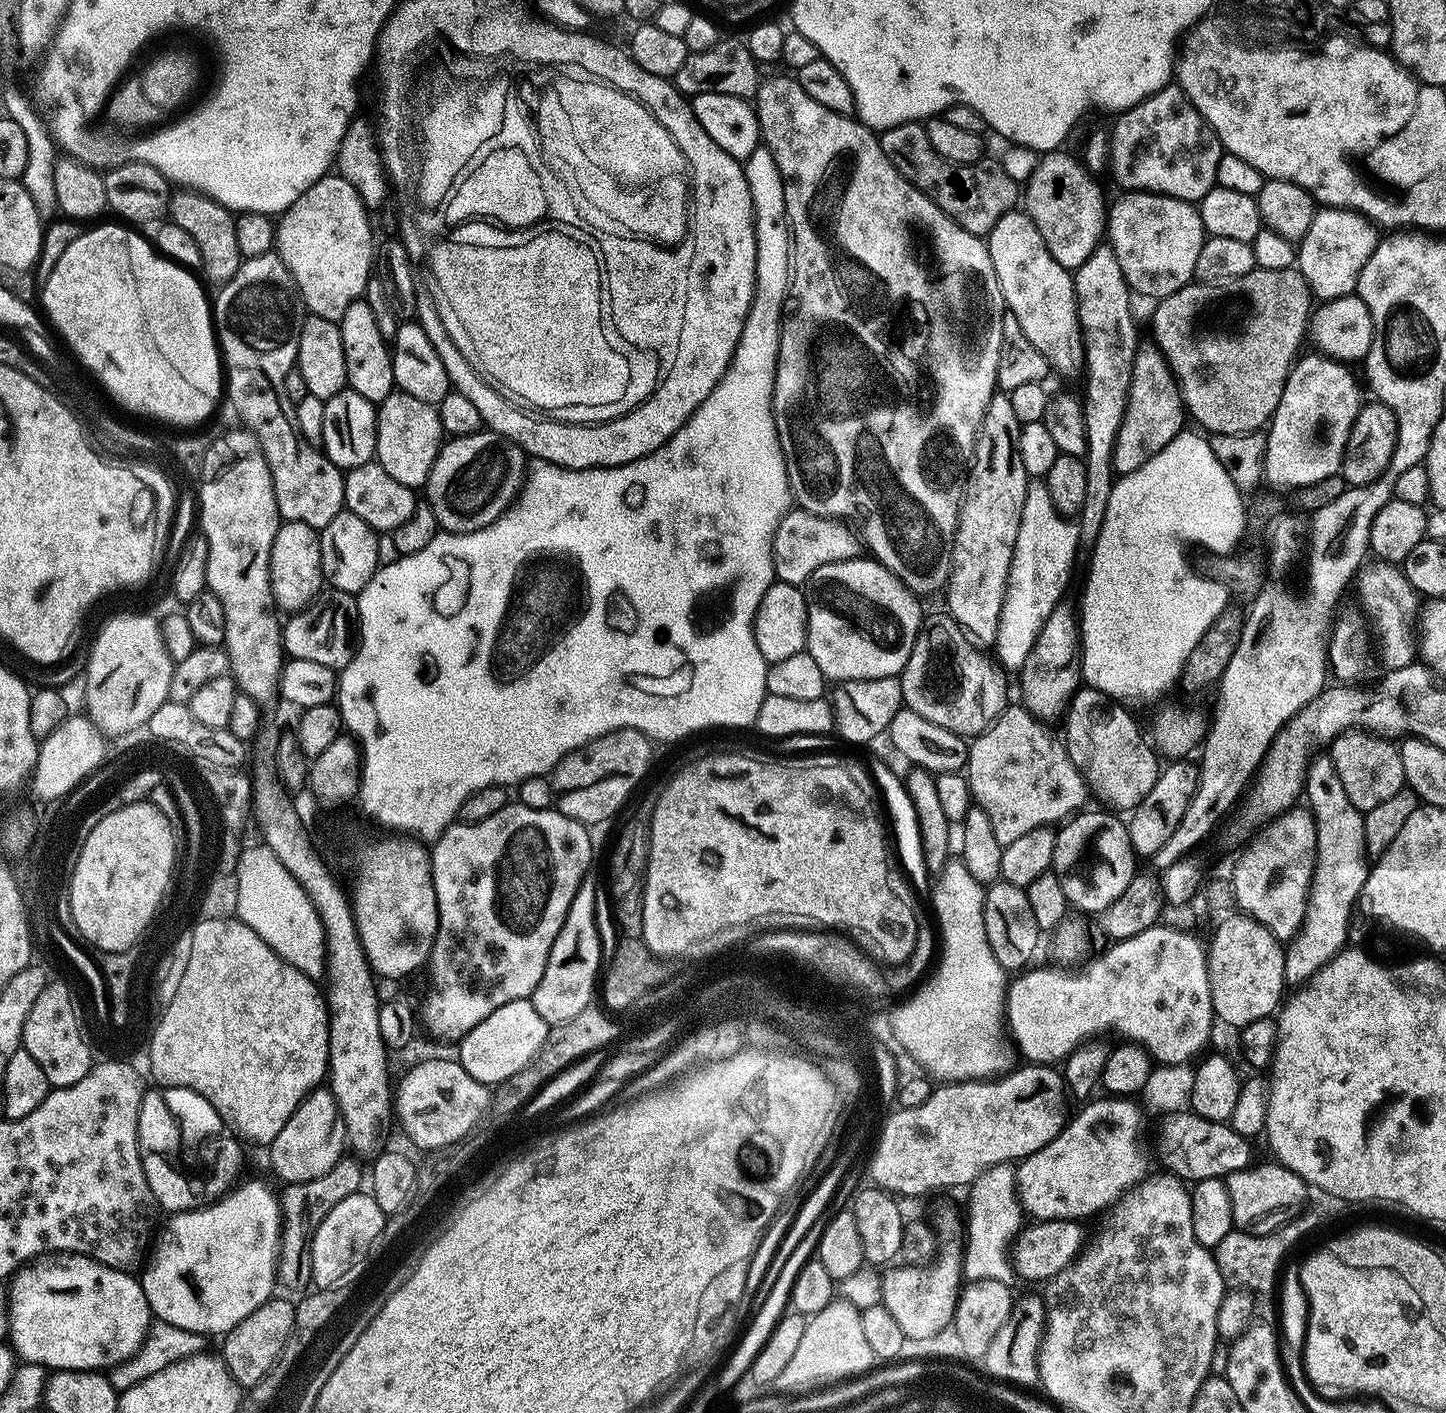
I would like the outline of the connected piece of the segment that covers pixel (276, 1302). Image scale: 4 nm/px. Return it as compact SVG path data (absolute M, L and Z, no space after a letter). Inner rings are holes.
M273 1298L267 1300L262 1306L258 1306L254 1314L246 1314L246 1318L238 1322L238 1326L234 1326L226 1333L222 1340L224 1343L222 1359L228 1367L233 1383L247 1390L255 1387L271 1371L291 1334L295 1324L295 1314L296 1304L293 1301Z

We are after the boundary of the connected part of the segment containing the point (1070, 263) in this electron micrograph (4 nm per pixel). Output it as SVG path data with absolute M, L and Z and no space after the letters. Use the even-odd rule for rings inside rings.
M1062 150L1045 153L1024 190L1025 211L1038 226L1051 256L1063 268L1075 270L1093 253L1106 230L1106 200L1083 163Z

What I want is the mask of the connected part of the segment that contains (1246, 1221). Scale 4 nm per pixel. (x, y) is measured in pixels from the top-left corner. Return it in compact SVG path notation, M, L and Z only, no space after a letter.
M1279 1162L1258 1164L1230 1173L1226 1183L1230 1194L1233 1225L1241 1232L1266 1234L1276 1231L1305 1211L1304 1199L1310 1193L1310 1188L1298 1174L1294 1174Z

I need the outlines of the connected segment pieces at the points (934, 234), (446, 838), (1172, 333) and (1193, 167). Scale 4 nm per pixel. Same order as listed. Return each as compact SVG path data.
M791 75L776 76L773 80L765 79L754 97L756 120L760 124L760 139L763 147L774 154L774 162L778 162L778 170L784 179L784 193L786 194L786 210L788 222L792 233L792 246L790 249L790 283L788 286L788 301L784 319L780 322L780 349L778 350L778 362L776 363L776 377L774 378L774 390L772 391L772 417L776 423L776 433L780 439L780 449L784 455L784 465L788 475L788 485L792 491L792 499L797 509L809 512L815 516L824 516L827 520L847 522L853 529L858 530L859 539L863 547L870 551L871 559L878 561L886 570L890 570L900 581L906 585L917 598L925 598L931 592L936 592L945 587L948 575L952 572L952 547L956 537L956 527L960 517L960 504L964 501L964 488L968 485L968 474L972 457L976 450L976 438L980 434L980 423L986 415L986 406L990 402L992 393L997 391L996 375L998 374L998 362L1002 350L1002 318L1005 314L1004 299L1002 298L1002 286L998 286L998 274L994 274L994 262L990 262L987 243L981 237L970 234L958 226L934 203L924 192L919 192L907 178L900 173L886 158L886 154L880 145L880 137L867 124L861 124L859 119L842 114L834 114L834 110L826 110L826 106L818 106L802 86Z
M509 802L498 814L490 814L486 822L477 824L462 824L453 822L439 840L430 848L432 862L432 881L434 894L438 902L438 930L432 943L430 969L432 968L432 993L424 1004L422 1020L428 1023L428 1028L436 1036L444 1040L459 1042L482 1018L490 1018L498 1006L506 1006L506 1002L527 1000L531 997L538 982L542 982L542 974L546 974L546 962L550 958L550 946L554 946L554 938L558 938L558 930L562 930L562 922L566 922L566 914L570 910L570 902L574 902L574 894L578 886L586 879L589 873L588 863L592 860L592 836L587 827L578 823L574 818L566 818L558 810L530 810L518 802Z
M1295 267L1286 270L1266 270L1265 268L1254 269L1250 274L1242 274L1242 278L1230 278L1220 280L1217 284L1206 284L1203 282L1193 282L1179 288L1174 294L1164 297L1155 305L1152 312L1152 336L1161 355L1164 356L1165 363L1168 364L1172 378L1176 382L1176 387L1180 391L1180 401L1184 404L1187 415L1192 416L1201 424L1199 427L1205 433L1216 435L1246 435L1250 432L1259 432L1271 421L1272 415L1278 410L1278 402L1282 402L1282 390L1288 381L1288 375L1292 373L1292 366L1301 355L1300 349L1300 324L1307 325L1314 311L1314 297L1308 284L1304 281L1304 275Z
M1178 86L1158 90L1138 102L1133 108L1119 113L1116 125L1110 128L1110 168L1116 174L1121 189L1134 192L1159 192L1179 200L1199 202L1212 188L1217 187L1218 162L1225 150L1214 130L1204 121L1202 114L1193 106Z

